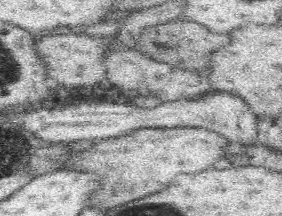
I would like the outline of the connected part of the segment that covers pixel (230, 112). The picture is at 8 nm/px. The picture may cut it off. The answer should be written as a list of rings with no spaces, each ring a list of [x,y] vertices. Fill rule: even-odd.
[[[227,92],[213,94],[203,100],[179,100],[179,102],[162,103],[155,108],[139,108],[131,106],[126,100],[121,100],[123,104],[81,104],[81,106],[66,106],[55,108],[55,110],[37,110],[27,114],[21,124],[25,124],[29,130],[33,130],[37,136],[41,136],[47,142],[69,142],[69,140],[87,140],[87,138],[115,138],[125,132],[137,130],[137,128],[171,128],[171,126],[203,126],[215,132],[225,134],[231,142],[251,146],[255,144],[253,140],[257,138],[257,118],[249,110],[241,98],[235,98]],[[217,116],[219,116],[219,126],[217,126]]]

